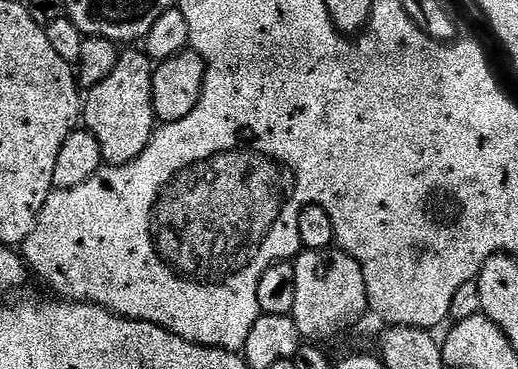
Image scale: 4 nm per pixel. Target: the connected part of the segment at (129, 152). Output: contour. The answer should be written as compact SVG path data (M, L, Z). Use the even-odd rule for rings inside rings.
M129 48L120 55L115 68L97 86L88 91L83 102L83 126L99 140L102 163L122 166L138 158L147 148L155 133L153 112L153 72L154 63L140 49Z

